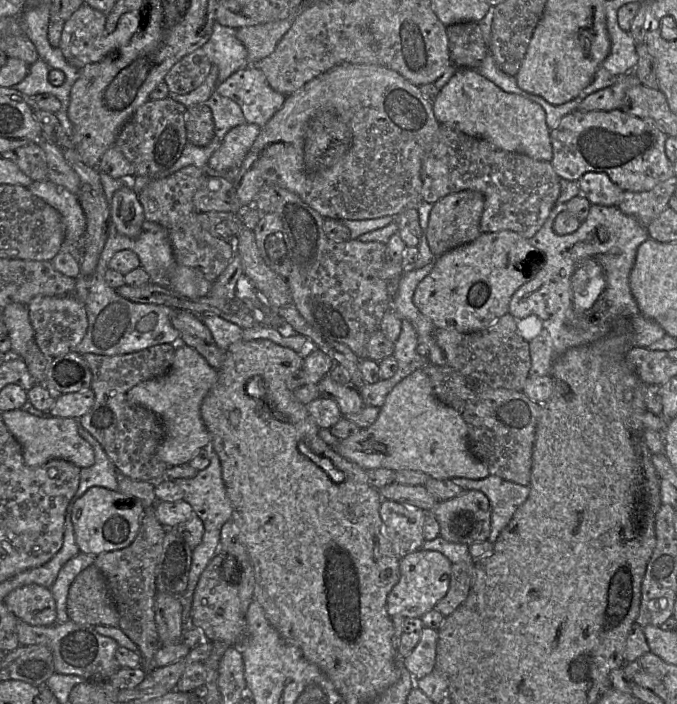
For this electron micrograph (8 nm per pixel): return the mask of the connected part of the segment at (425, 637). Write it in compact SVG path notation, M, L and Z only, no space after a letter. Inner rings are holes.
M424 627L416 647L408 656L401 659L403 667L410 673L414 681L434 670L437 641L437 630Z

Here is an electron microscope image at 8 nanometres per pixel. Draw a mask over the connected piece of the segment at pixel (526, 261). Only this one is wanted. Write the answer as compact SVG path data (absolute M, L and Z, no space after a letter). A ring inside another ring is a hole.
M509 230L484 232L474 241L436 257L431 271L417 285L413 294L413 303L436 328L462 333L483 330L509 312L509 303L513 294L536 275L542 266L542 260L542 252L516 232Z

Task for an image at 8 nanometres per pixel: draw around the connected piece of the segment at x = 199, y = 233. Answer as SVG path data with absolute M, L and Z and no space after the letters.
M186 166L167 176L150 179L137 193L137 197L143 207L145 220L166 229L176 263L199 269L213 283L229 265L235 249L234 243L211 235L198 221L193 196L204 175L205 169Z

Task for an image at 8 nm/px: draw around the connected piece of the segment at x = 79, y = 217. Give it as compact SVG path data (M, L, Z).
M50 180L33 181L28 190L56 209L65 226L65 245L73 245L84 234L86 219L77 196Z

